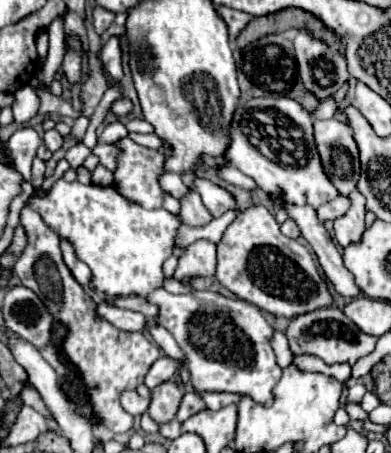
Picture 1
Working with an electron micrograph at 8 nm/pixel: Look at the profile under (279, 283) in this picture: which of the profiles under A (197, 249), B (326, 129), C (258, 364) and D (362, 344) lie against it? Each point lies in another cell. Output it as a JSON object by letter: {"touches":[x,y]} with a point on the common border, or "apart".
{"A":{"touches":[216,259]},"B":"apart","C":{"touches":[254,305]},"D":{"touches":[312,311]}}

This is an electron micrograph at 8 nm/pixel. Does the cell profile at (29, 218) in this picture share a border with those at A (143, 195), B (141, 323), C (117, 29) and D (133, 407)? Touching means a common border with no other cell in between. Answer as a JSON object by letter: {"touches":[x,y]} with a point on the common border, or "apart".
{"A":"apart","B":{"touches":[112,323]},"C":"apart","D":{"touches":[123,407]}}

